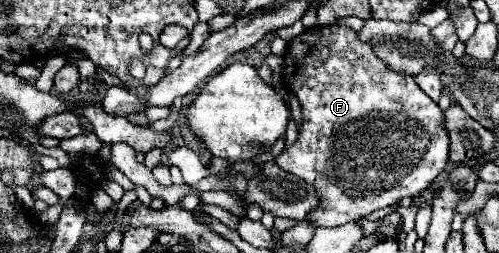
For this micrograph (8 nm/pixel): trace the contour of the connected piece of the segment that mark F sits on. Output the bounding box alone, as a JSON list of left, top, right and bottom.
[274,24,450,226]

